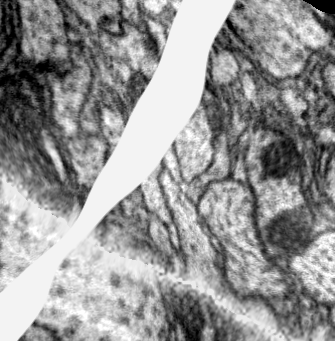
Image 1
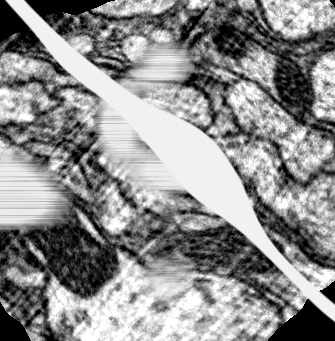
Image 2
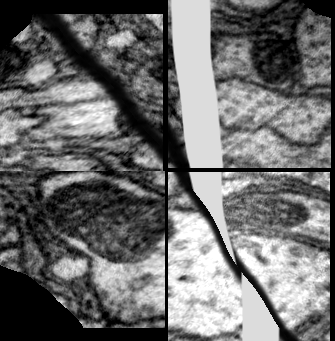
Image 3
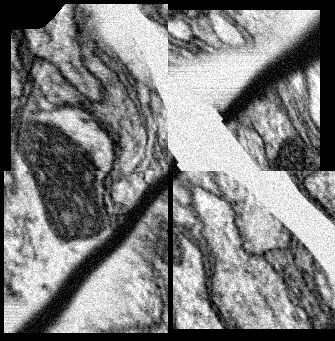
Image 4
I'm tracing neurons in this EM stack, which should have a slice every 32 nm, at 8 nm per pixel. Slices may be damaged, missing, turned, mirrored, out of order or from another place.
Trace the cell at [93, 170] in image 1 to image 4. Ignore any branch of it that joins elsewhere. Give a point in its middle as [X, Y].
[130, 192]

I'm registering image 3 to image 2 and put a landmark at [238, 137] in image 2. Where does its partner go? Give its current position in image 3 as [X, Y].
[227, 138]

